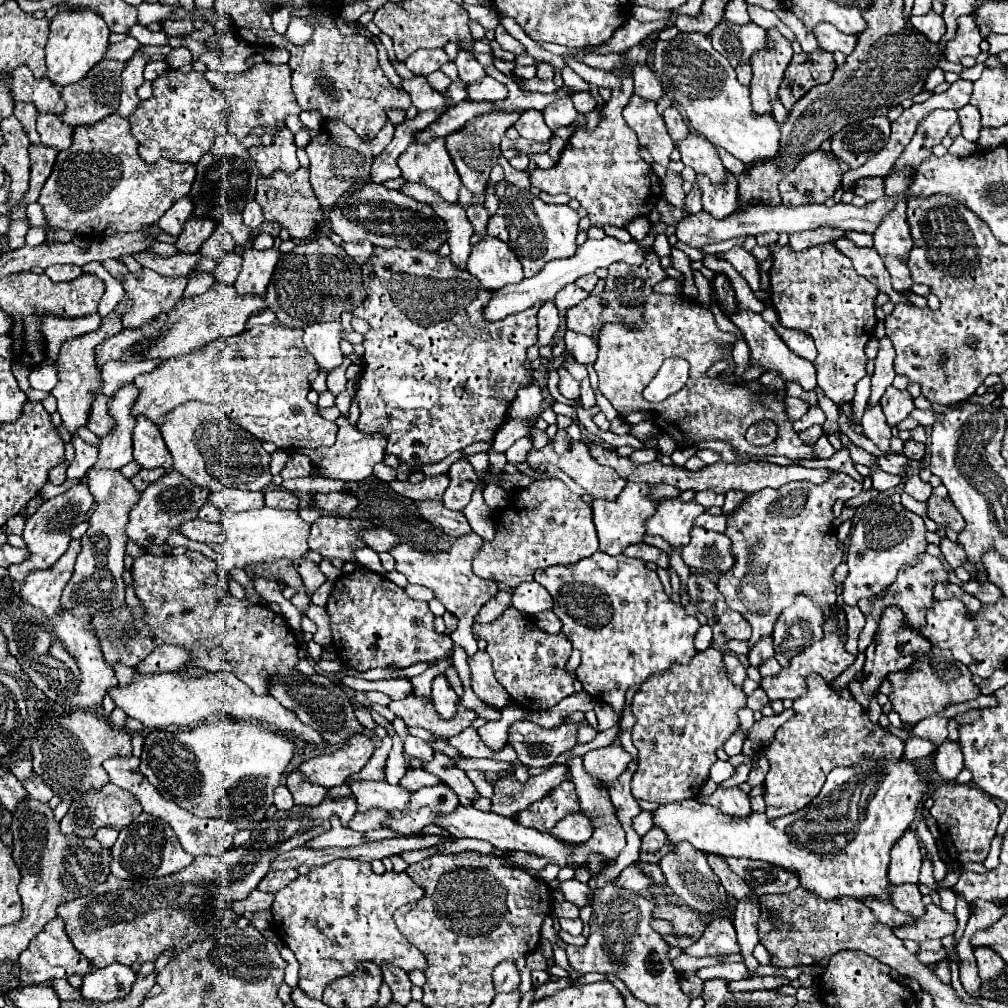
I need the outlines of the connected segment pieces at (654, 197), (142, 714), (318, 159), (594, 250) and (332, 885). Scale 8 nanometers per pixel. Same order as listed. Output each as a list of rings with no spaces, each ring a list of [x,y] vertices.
[[[624,60],[624,70],[614,68],[612,72],[620,78],[620,88],[610,90],[612,96],[606,102],[606,106],[602,108],[604,118],[600,120],[600,124],[596,126],[596,130],[594,132],[586,132],[586,130],[574,132],[572,138],[568,140],[568,144],[566,144],[566,148],[564,148],[558,164],[554,164],[548,170],[536,168],[534,172],[530,172],[530,182],[538,190],[544,190],[544,192],[548,192],[552,196],[556,196],[556,194],[568,194],[570,198],[576,198],[580,202],[580,206],[588,210],[588,218],[598,228],[602,228],[606,224],[608,226],[620,226],[620,228],[624,228],[624,226],[628,226],[628,222],[632,218],[636,218],[640,214],[650,214],[654,210],[654,206],[658,204],[660,196],[662,196],[660,178],[652,172],[652,166],[640,158],[640,154],[638,154],[638,146],[640,146],[638,144],[638,138],[628,128],[628,124],[626,124],[624,116],[622,116],[622,108],[626,106],[628,98],[634,94],[634,82],[632,82],[630,72],[626,70],[626,60]]]
[[[180,670],[162,672],[162,674],[134,672],[134,678],[128,686],[114,686],[108,690],[108,694],[116,702],[116,706],[120,706],[128,716],[140,720],[150,730],[162,730],[170,724],[194,726],[206,718],[212,718],[224,712],[242,722],[262,722],[286,734],[296,734],[302,740],[324,744],[324,740],[320,738],[320,734],[316,734],[316,730],[312,730],[310,726],[304,726],[290,710],[284,710],[280,702],[276,702],[272,696],[254,694],[244,682],[240,682],[234,674],[228,674],[228,672],[212,672],[200,678],[184,678]]]
[[[324,120],[322,122],[320,134],[316,138],[312,138],[310,144],[306,146],[306,152],[310,158],[312,190],[318,198],[318,202],[322,204],[322,208],[334,206],[342,194],[354,192],[360,186],[364,186],[364,182],[368,180],[368,166],[372,164],[372,158],[388,146],[392,136],[394,136],[394,126],[390,120],[384,124],[384,128],[380,130],[380,134],[374,140],[362,140],[342,120]]]
[[[602,238],[602,240],[586,240],[572,258],[566,258],[566,260],[552,260],[544,266],[544,270],[540,270],[540,274],[532,276],[532,278],[524,278],[522,282],[518,284],[512,284],[512,286],[504,286],[500,288],[498,292],[492,294],[492,300],[488,302],[488,306],[484,308],[484,316],[494,322],[494,320],[504,320],[506,316],[510,314],[516,314],[516,312],[522,312],[526,308],[530,308],[534,302],[538,300],[554,300],[556,292],[570,284],[570,282],[576,282],[580,276],[586,276],[586,274],[594,274],[598,268],[608,268],[610,264],[614,262],[620,262],[624,260],[626,264],[640,264],[644,262],[644,256],[648,252],[642,250],[638,246],[636,240],[624,244],[624,242],[618,242],[616,238]]]
[[[334,860],[324,866],[314,866],[306,876],[298,876],[292,880],[284,890],[276,892],[272,904],[272,930],[284,940],[284,944],[294,952],[296,960],[300,962],[300,982],[298,988],[308,996],[322,1000],[324,986],[332,980],[350,974],[356,966],[364,960],[382,964],[394,964],[406,972],[410,970],[426,970],[424,956],[416,946],[412,946],[396,928],[394,910],[402,904],[414,902],[424,896],[424,890],[406,876],[406,872],[386,872],[382,876],[372,872],[370,862],[358,860]]]

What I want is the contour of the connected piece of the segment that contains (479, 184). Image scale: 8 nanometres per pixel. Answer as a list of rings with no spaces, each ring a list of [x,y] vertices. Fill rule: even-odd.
[[[488,112],[482,116],[472,118],[462,130],[458,130],[456,134],[450,134],[446,138],[446,146],[448,152],[452,156],[452,162],[462,178],[462,184],[472,192],[472,194],[482,194],[488,182],[488,174],[492,170],[492,166],[498,164],[498,156],[500,156],[500,142],[504,138],[504,132],[514,126],[514,122],[520,118],[518,112]]]

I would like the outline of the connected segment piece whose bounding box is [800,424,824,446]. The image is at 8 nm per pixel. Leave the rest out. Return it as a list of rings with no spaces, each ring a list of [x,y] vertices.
[[[813,425],[808,428],[808,430],[804,430],[804,432],[800,432],[800,438],[802,440],[806,440],[806,444],[810,444],[810,446],[814,446],[816,444],[816,440],[822,436],[824,432],[822,432],[821,425]]]

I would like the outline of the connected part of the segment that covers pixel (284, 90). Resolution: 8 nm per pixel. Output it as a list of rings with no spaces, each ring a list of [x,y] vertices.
[[[256,62],[244,74],[226,74],[224,82],[218,86],[230,104],[230,124],[228,132],[234,134],[246,148],[260,146],[272,142],[276,130],[284,126],[284,118],[288,114],[300,114],[300,106],[290,86],[290,66],[274,66],[268,62]]]

